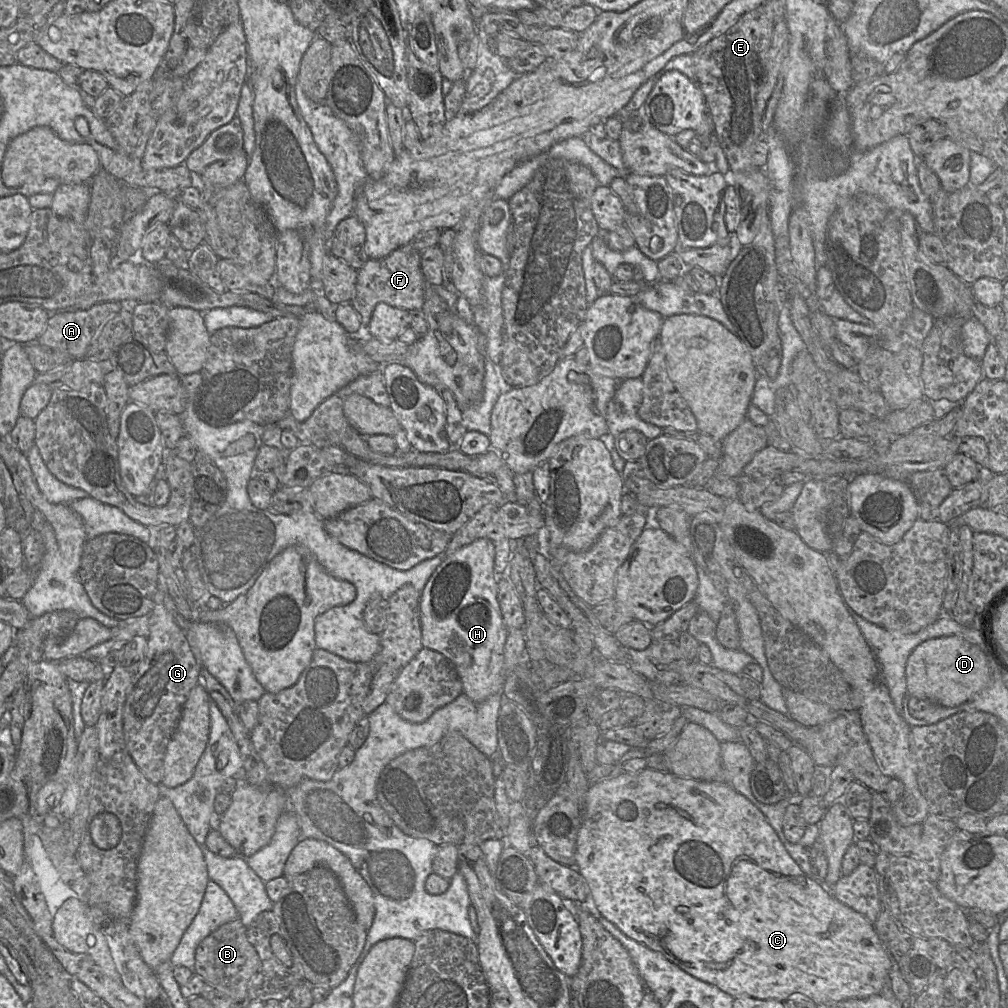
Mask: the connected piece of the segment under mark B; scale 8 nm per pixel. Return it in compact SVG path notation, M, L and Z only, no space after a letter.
M239 918L226 923L207 936L195 953L194 974L231 997L236 1004L244 1002L249 982L261 967L259 955L247 939L246 929Z

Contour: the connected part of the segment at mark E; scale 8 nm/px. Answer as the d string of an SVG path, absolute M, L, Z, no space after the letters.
M762 4L757 8L743 14L738 19L738 21L732 27L730 27L725 33L713 38L712 40L707 42L707 44L703 45L701 48L696 50L692 54L697 85L699 86L699 88L701 89L705 97L706 104L713 121L714 135L716 136L726 156L729 165L729 170L732 173L743 173L743 172L749 172L749 171L754 171L755 169L759 169L759 168L754 168L752 164L753 146L756 144L757 141L765 140L766 134L769 130L769 125L767 120L764 120L765 123L760 124L760 111L757 105L756 97L758 93L762 90L762 88L764 87L768 79L768 52L772 42L774 26L775 26L775 21L773 20L773 18L770 16L769 13L766 13L765 4Z

